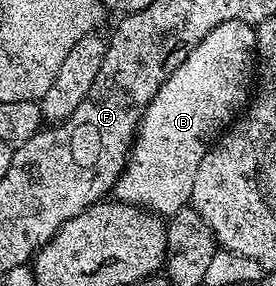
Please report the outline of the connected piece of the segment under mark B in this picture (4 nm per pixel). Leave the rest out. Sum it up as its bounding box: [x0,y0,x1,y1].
[115,21,257,215]

